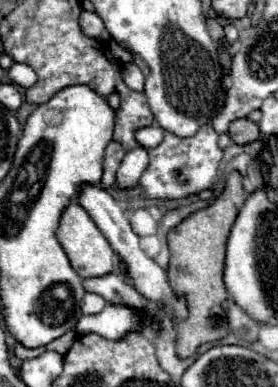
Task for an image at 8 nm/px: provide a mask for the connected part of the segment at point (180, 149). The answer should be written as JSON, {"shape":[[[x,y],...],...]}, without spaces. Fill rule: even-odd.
{"shape":[[[207,124],[197,130],[191,138],[179,138],[171,132],[165,132],[165,138],[159,146],[149,148],[149,166],[141,176],[141,186],[145,188],[147,198],[185,198],[189,194],[211,188],[221,162],[221,148],[217,146],[219,134]]]}

